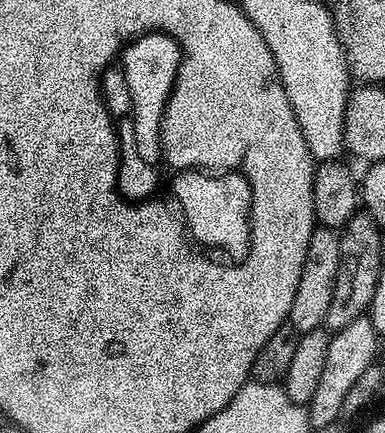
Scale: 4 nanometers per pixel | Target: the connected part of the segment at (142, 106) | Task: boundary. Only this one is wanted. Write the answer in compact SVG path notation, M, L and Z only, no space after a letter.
M155 30L135 37L125 45L125 48L120 66L124 71L130 95L130 121L132 120L130 140L138 156L141 156L144 162L154 166L163 159L161 122L168 99L172 95L183 52L180 44L172 36Z

